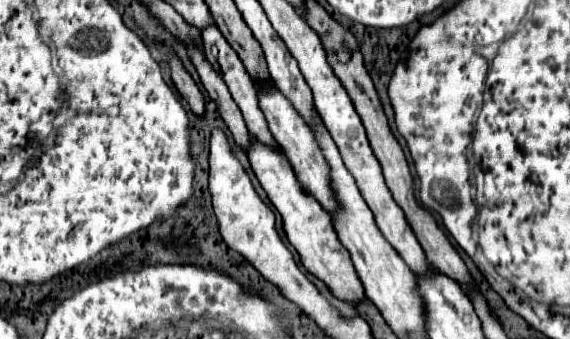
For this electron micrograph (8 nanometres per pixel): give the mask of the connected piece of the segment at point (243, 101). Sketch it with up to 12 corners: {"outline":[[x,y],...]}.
{"outline":[[215,23],[201,29],[205,55],[225,79],[247,129],[277,145],[251,75]]}

